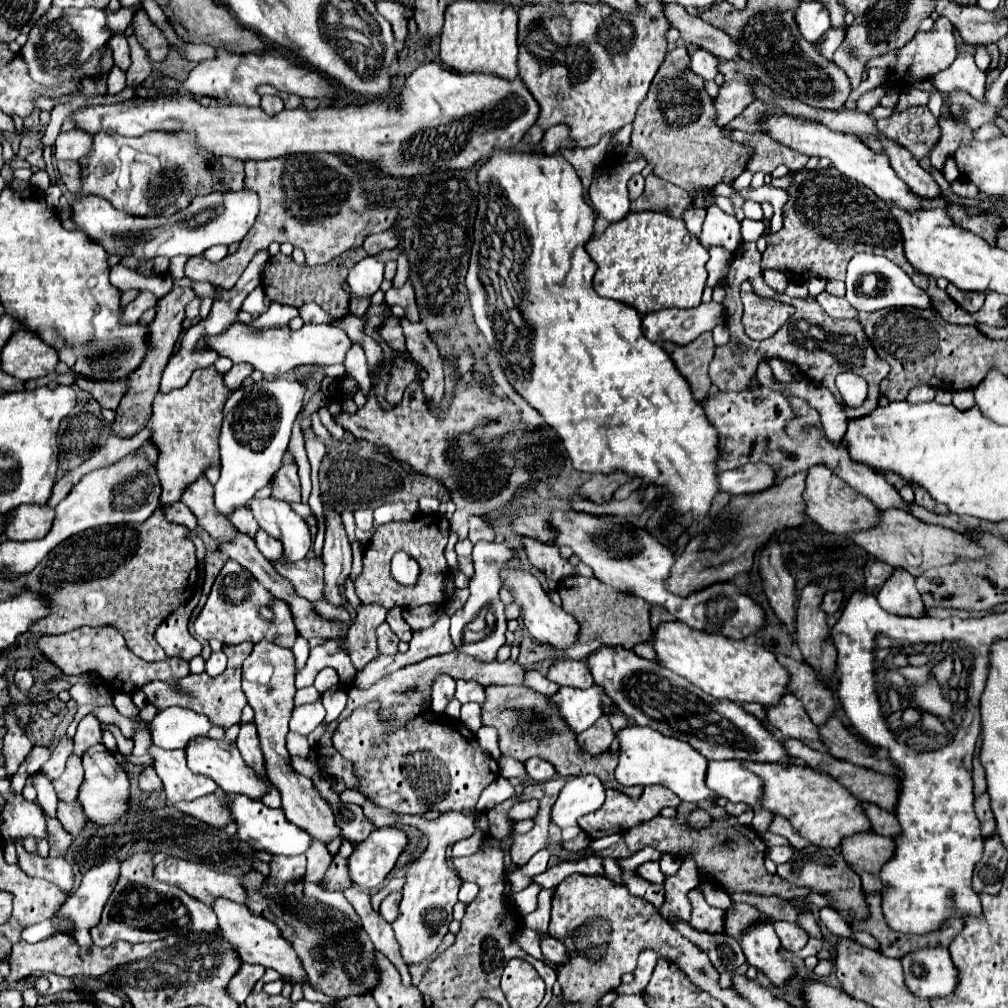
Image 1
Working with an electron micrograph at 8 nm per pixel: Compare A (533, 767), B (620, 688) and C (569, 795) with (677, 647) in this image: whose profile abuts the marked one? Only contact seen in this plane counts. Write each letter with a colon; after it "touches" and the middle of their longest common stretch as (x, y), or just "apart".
A: apart
B: touches (695, 685)
C: apart

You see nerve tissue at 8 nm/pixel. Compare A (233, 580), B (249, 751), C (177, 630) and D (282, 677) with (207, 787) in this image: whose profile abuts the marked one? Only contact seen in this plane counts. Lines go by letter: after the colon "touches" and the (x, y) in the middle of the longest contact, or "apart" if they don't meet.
A: apart
B: apart
C: apart
D: apart

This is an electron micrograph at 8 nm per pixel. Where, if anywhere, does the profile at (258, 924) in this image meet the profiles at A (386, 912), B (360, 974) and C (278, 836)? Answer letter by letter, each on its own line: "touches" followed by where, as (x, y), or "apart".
A: apart
B: touches (282, 936)
C: apart

